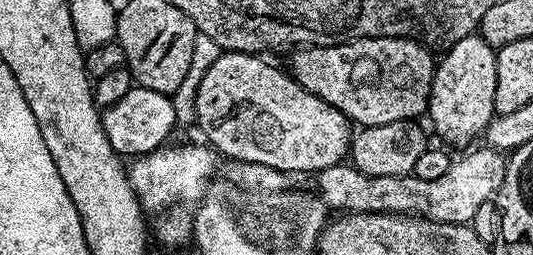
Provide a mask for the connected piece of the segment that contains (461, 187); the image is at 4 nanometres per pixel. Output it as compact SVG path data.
M489 147L474 149L467 157L451 160L448 171L440 175L440 179L420 179L413 175L401 177L400 175L364 175L353 164L343 163L333 165L317 174L317 192L331 210L345 211L346 213L408 213L415 217L427 217L440 223L453 225L470 225L476 211L486 201L493 201L498 196L498 189L504 183L504 175L508 164L507 158L499 150Z

